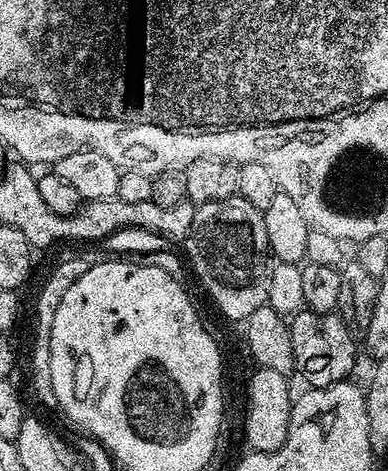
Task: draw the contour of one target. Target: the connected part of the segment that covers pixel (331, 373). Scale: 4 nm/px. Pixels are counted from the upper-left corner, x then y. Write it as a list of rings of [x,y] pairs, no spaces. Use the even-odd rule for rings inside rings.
[[[304,308],[290,319],[289,325],[295,370],[308,382],[308,387],[332,386],[352,377],[357,340],[349,332],[349,328],[345,328],[338,313],[322,314]]]

